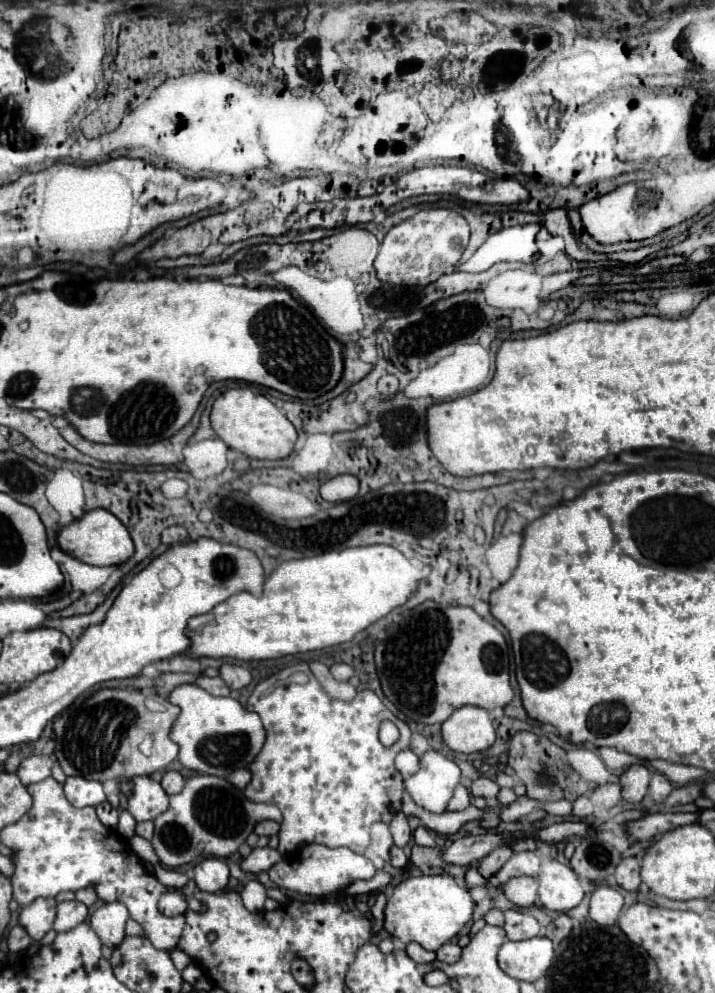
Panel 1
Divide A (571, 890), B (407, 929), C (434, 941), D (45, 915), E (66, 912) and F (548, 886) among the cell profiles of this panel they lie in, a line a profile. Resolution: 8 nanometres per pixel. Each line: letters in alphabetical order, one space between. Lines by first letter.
A F
B C
D
E

